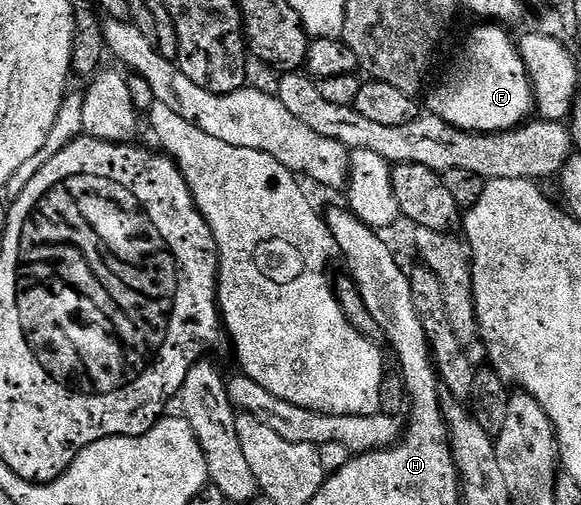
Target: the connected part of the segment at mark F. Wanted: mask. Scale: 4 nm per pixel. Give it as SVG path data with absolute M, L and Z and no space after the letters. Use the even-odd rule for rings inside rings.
M493 22L481 25L470 34L465 57L449 80L430 94L428 111L464 132L510 132L530 119L535 108L533 88L518 45L505 33L508 31Z

